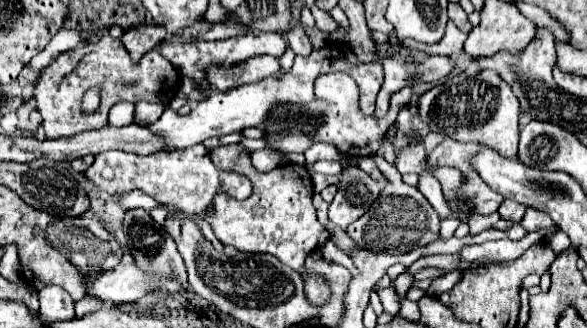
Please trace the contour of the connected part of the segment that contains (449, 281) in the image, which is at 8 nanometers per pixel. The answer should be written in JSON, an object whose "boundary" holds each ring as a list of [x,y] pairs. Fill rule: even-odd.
{"boundary":[[[458,270],[452,272],[447,272],[443,276],[436,278],[432,281],[432,284],[426,290],[428,296],[435,295],[440,296],[440,294],[451,290],[454,285],[460,281],[462,273]]]}

